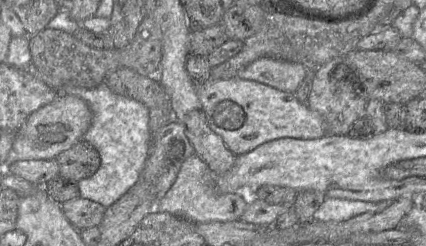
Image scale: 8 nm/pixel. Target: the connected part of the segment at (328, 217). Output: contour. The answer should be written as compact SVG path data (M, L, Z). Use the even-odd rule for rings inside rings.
M326 198L314 213L314 221L342 222L376 208L377 203Z

